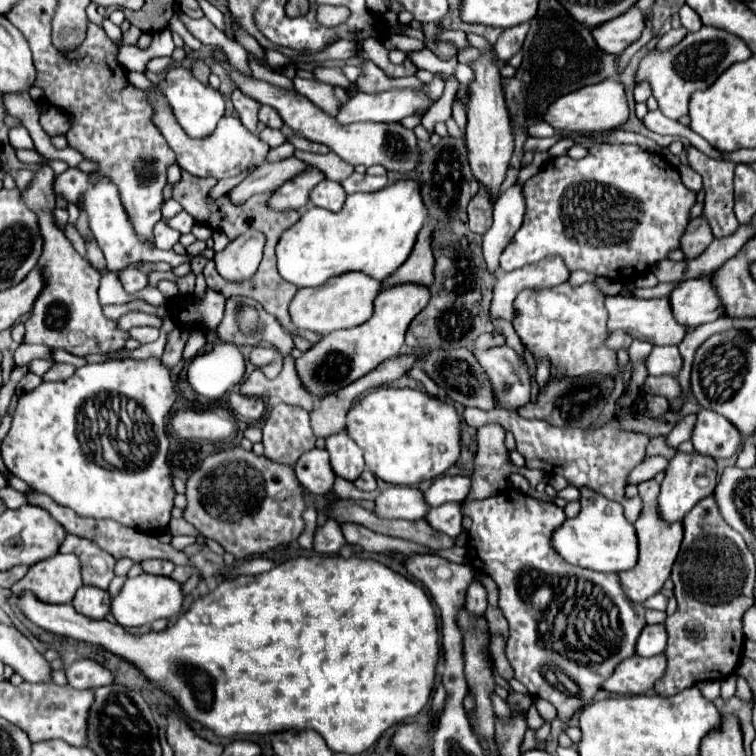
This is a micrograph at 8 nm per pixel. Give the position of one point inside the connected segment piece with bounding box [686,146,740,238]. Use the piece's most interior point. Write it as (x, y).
(718, 199)

